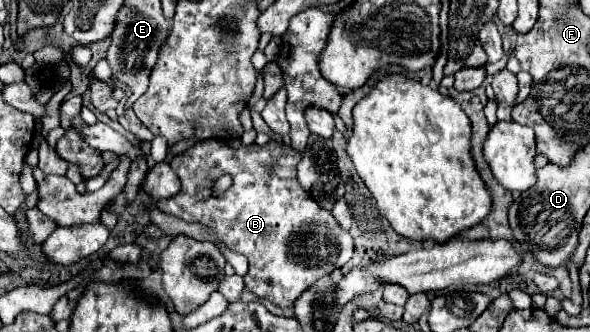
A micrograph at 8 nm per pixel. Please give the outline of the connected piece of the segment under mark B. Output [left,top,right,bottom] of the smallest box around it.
[157,140,353,308]

